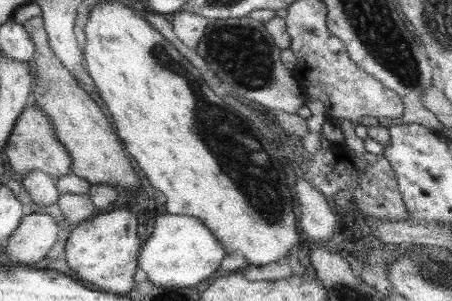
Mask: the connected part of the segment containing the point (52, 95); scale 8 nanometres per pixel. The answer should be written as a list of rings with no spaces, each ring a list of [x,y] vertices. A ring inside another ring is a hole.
[[[32,17],[23,23],[25,30],[33,41],[33,57],[30,63],[32,75],[35,78],[34,89],[31,92],[33,105],[50,118],[57,140],[69,153],[72,165],[70,172],[91,184],[106,184],[135,192],[139,188],[139,179],[131,167],[129,158],[123,153],[121,141],[113,133],[113,128],[105,119],[103,113],[88,90],[73,78],[72,74],[60,64],[59,58],[53,55],[42,18]]]

